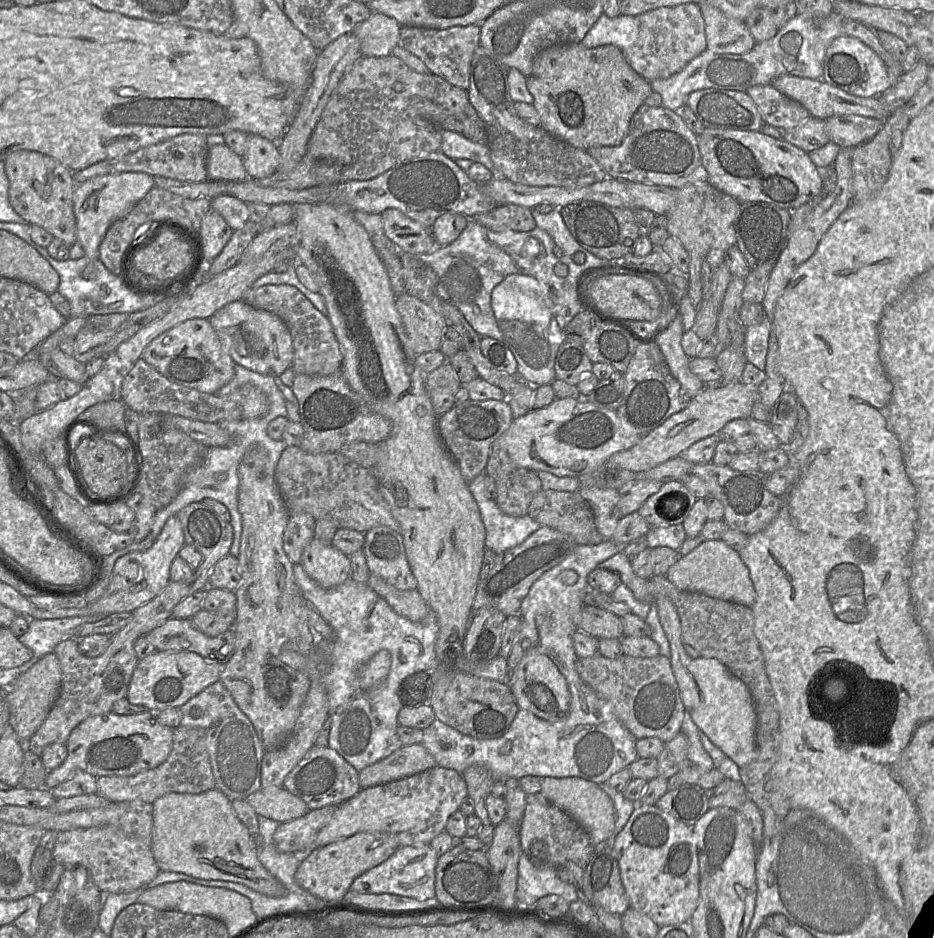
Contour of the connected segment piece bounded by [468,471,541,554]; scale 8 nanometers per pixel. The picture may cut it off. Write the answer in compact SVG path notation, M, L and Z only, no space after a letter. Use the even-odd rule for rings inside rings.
M484 471L476 476L468 488L471 491L485 527L485 548L493 550L496 554L521 544L541 525L528 514L515 517L503 513L496 501L487 496Z

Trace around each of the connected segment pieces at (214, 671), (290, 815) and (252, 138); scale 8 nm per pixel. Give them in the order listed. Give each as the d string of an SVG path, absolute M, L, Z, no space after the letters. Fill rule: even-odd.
M156 650L137 662L126 699L131 704L145 706L149 709L148 712L179 708L204 688L219 681L223 667L222 664L207 661L195 652Z
M275 786L260 788L244 800L255 809L257 815L279 823L302 817L310 811L303 800Z
M248 134L243 166L248 179L262 179L273 175L280 163L278 142L270 141L256 134Z

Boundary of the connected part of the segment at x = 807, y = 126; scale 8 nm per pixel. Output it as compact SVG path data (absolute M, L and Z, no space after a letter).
M812 116L798 127L782 131L782 139L806 153L817 150L831 141L826 131L825 120Z

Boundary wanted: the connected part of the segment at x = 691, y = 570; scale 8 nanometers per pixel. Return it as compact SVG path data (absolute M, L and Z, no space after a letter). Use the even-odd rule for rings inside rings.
M704 540L686 555L679 556L666 575L666 579L678 590L700 593L722 601L751 608L756 600L756 593L749 576L749 571L738 552L720 540Z

